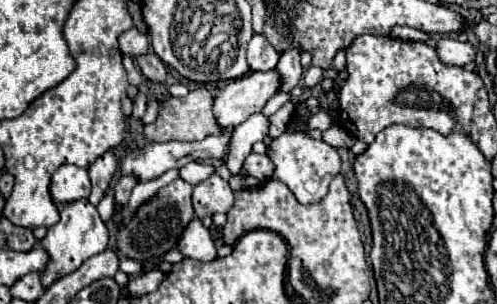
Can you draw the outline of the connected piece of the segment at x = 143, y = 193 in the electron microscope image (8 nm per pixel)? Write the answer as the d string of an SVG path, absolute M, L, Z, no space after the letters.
M170 169L157 179L138 183L131 191L129 206L132 209L137 209L142 203L152 197L158 189L165 187L177 178L179 178L179 170Z

